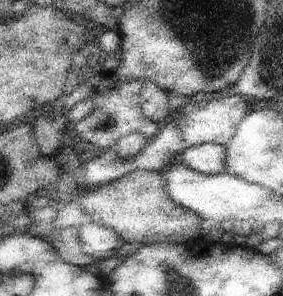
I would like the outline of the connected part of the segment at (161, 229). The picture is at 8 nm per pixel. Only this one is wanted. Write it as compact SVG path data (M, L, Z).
M155 171L130 172L104 185L88 188L78 200L89 219L100 226L112 228L125 242L179 243L202 236L200 216L179 206L167 192L164 176Z

